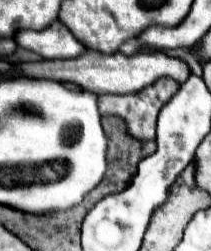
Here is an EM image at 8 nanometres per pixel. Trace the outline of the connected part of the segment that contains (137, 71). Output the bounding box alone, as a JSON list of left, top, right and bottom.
[17,49,191,95]

